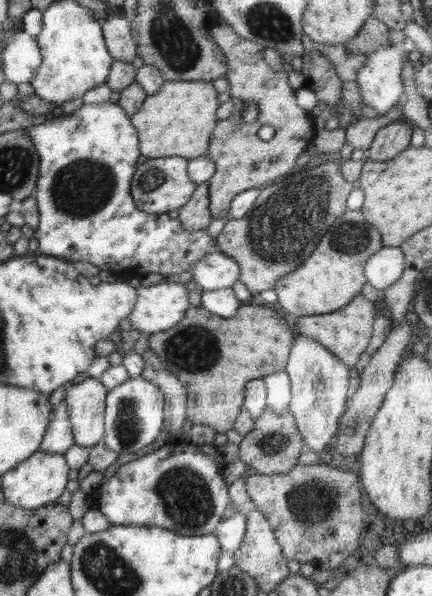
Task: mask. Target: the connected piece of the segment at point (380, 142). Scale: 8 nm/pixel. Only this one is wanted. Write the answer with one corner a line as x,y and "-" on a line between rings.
404,120
383,126
367,148
365,158
382,162
398,156
409,147
412,131
411,122

